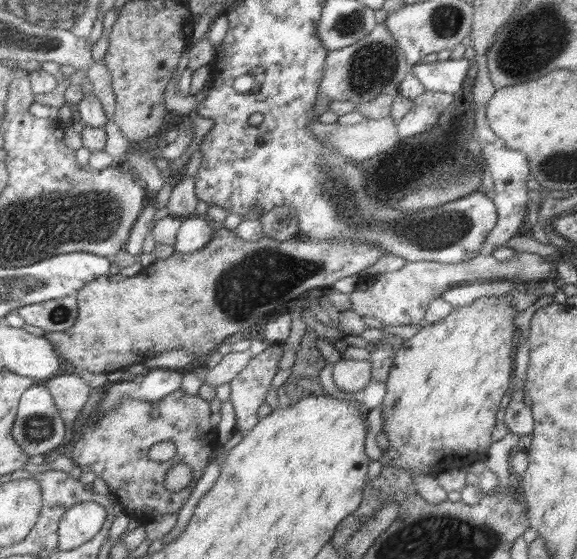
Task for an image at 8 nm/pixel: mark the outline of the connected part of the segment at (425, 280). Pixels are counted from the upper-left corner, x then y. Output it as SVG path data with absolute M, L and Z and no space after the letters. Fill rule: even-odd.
M516 252L515 259L496 261L491 255L475 257L457 264L435 261L406 262L398 270L384 274L365 275L359 278L354 290L349 293L351 309L361 318L372 317L385 325L418 324L424 317L427 303L437 298L457 282L484 281L485 278L515 278L517 282L540 281L551 275L551 262L529 252Z

